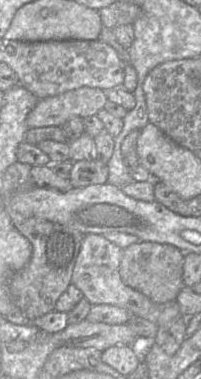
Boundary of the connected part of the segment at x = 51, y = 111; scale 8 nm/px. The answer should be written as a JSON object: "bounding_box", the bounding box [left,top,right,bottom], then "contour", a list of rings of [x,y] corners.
{"bounding_box":[27,87,107,129],"contour":[[[80,87],[37,102],[27,115],[29,129],[60,126],[72,117],[89,117],[104,108],[107,97],[98,88]]]}

